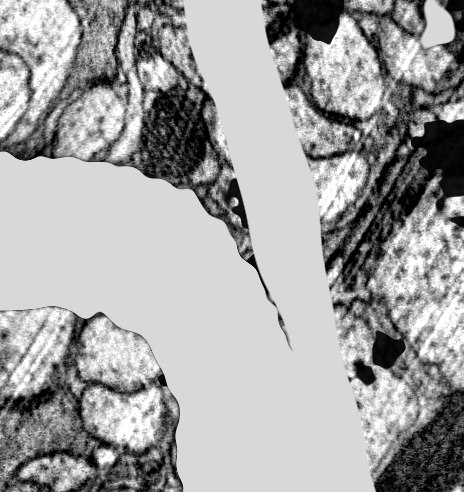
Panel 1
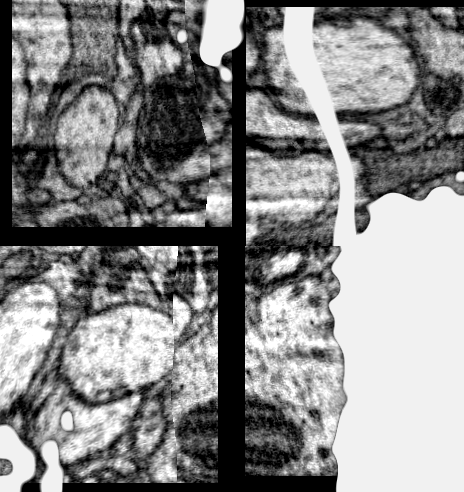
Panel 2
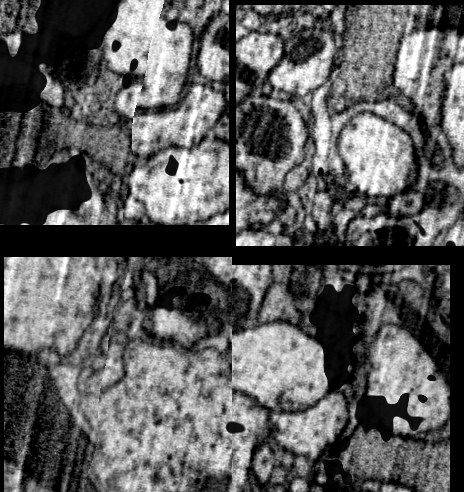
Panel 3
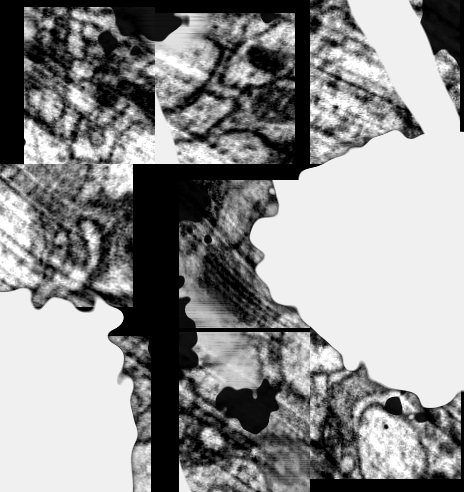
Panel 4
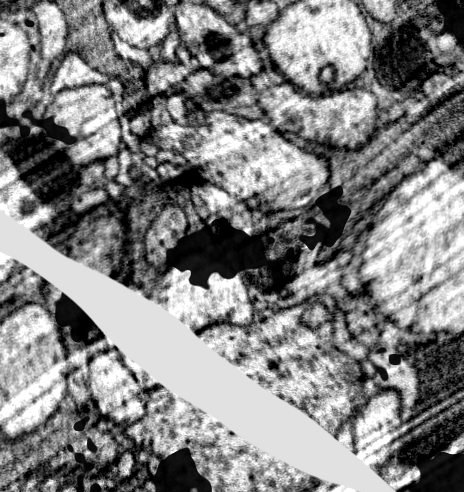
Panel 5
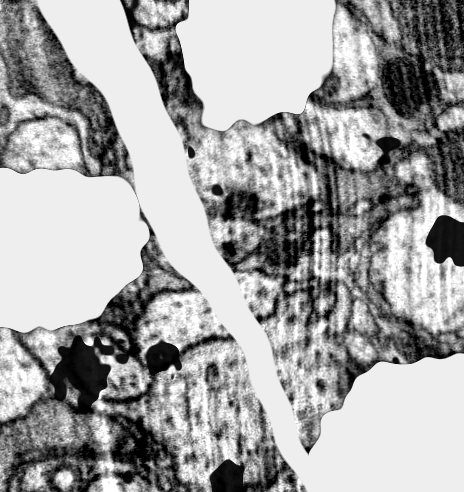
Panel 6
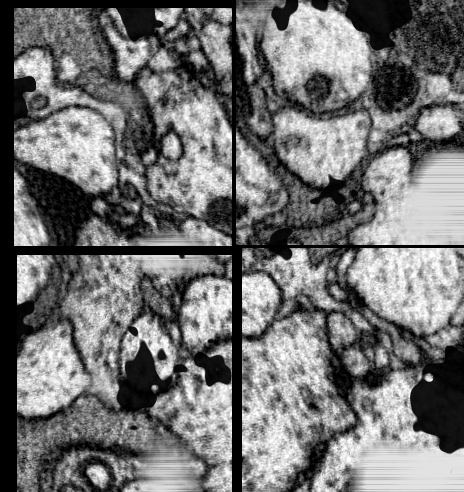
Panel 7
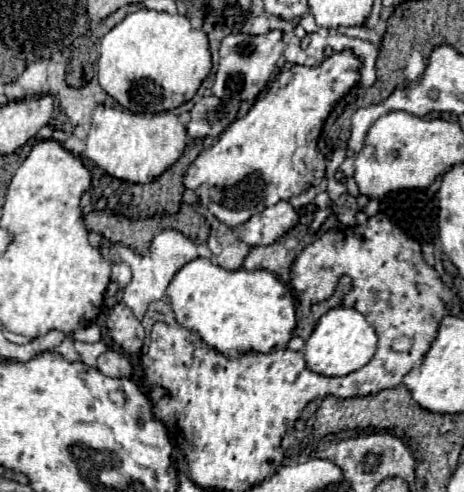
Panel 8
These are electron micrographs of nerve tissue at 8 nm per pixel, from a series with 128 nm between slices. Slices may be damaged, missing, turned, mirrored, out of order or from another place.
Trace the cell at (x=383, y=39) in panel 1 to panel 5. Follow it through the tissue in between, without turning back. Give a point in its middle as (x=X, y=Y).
(x=379, y=0)

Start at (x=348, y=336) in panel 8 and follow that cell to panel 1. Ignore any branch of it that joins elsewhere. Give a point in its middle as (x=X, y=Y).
(x=136, y=421)

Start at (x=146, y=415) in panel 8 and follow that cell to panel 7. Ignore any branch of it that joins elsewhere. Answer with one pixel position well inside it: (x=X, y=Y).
(x=409, y=439)

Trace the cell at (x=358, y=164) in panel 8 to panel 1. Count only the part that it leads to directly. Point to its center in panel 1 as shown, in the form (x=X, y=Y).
(x=90, y=124)

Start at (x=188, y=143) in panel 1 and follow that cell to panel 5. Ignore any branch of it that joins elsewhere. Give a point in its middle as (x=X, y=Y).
(x=213, y=92)

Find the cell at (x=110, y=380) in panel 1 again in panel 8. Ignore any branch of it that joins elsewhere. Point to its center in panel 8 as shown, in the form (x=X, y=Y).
(x=235, y=313)

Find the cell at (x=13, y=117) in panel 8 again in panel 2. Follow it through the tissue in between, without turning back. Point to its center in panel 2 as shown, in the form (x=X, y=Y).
(x=463, y=121)

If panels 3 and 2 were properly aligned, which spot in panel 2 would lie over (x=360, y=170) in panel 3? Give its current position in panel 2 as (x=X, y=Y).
(x=94, y=159)

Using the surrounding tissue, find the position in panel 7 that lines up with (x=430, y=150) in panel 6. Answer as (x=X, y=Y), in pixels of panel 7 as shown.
(x=400, y=153)

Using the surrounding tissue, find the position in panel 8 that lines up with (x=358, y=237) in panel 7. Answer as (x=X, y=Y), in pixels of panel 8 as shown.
(x=91, y=240)

